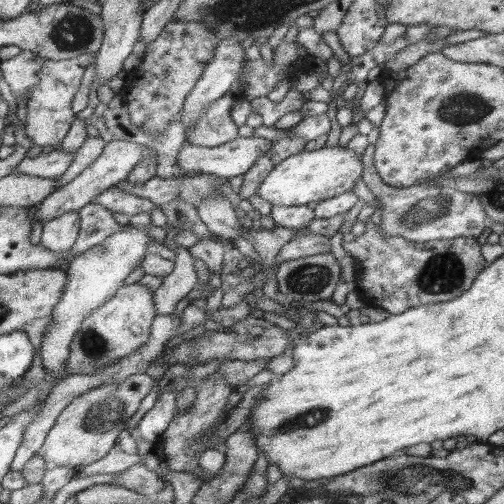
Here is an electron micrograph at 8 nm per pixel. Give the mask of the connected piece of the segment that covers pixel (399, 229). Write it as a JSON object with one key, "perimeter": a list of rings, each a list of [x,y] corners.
{"perimeter":[[[369,144],[361,154],[363,169],[362,181],[376,199],[382,201],[381,224],[376,225],[381,230],[380,236],[384,240],[392,236],[402,236],[408,242],[428,242],[430,240],[445,240],[459,237],[473,237],[477,239],[488,227],[489,220],[478,200],[478,196],[460,192],[452,183],[447,186],[431,187],[414,185],[404,188],[394,188],[384,184],[376,174],[373,154],[375,144]]]}

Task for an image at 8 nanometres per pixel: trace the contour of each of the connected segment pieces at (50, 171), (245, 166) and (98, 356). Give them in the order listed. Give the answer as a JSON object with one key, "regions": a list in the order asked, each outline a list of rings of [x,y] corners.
{"regions":[[[[54,148],[49,153],[40,153],[36,157],[24,157],[14,172],[26,176],[36,176],[38,178],[57,178],[66,172],[72,164],[74,156],[65,153],[60,148]]],[[[236,137],[216,148],[199,147],[184,143],[179,150],[177,166],[184,173],[200,171],[202,174],[215,175],[229,179],[250,172],[249,168],[257,158],[271,147],[266,138]]],[[[133,283],[122,285],[115,295],[100,308],[96,308],[75,332],[69,344],[67,367],[70,375],[94,373],[97,368],[124,358],[139,349],[151,335],[151,327],[157,316],[154,310],[153,290],[146,285]]]]}

